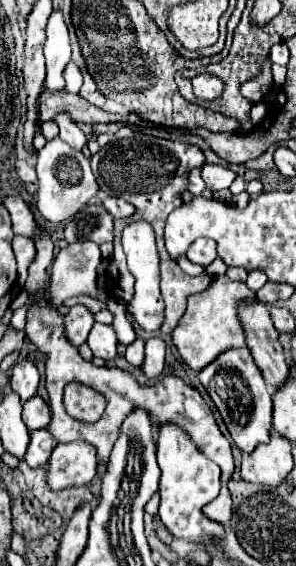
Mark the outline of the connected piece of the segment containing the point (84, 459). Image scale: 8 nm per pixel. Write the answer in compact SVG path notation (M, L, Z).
M86 442L58 444L50 456L46 470L46 486L54 492L84 486L96 476L96 450Z

